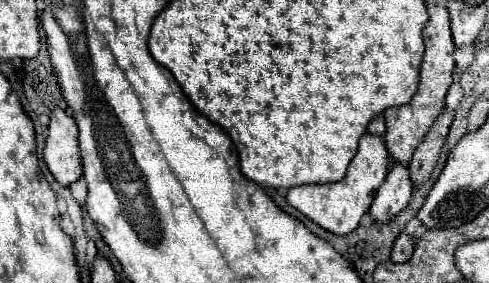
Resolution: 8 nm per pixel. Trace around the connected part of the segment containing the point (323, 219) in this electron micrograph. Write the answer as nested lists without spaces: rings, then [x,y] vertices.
[[[365,134],[359,140],[359,150],[355,158],[349,162],[347,174],[343,180],[335,184],[311,184],[311,186],[295,186],[287,192],[287,202],[297,208],[301,214],[305,214],[309,220],[325,228],[327,232],[333,234],[349,234],[359,226],[361,216],[369,210],[377,188],[383,184],[387,170],[389,170],[389,154],[379,136]]]

